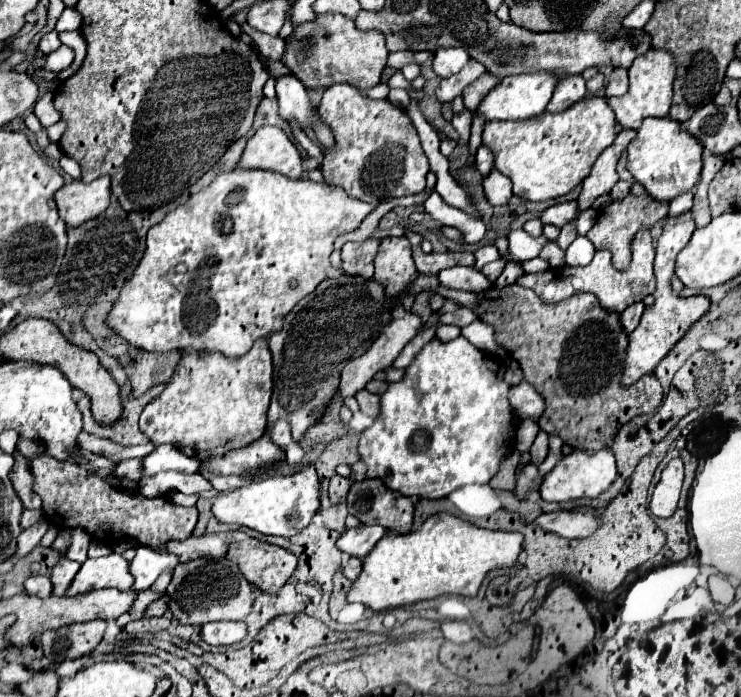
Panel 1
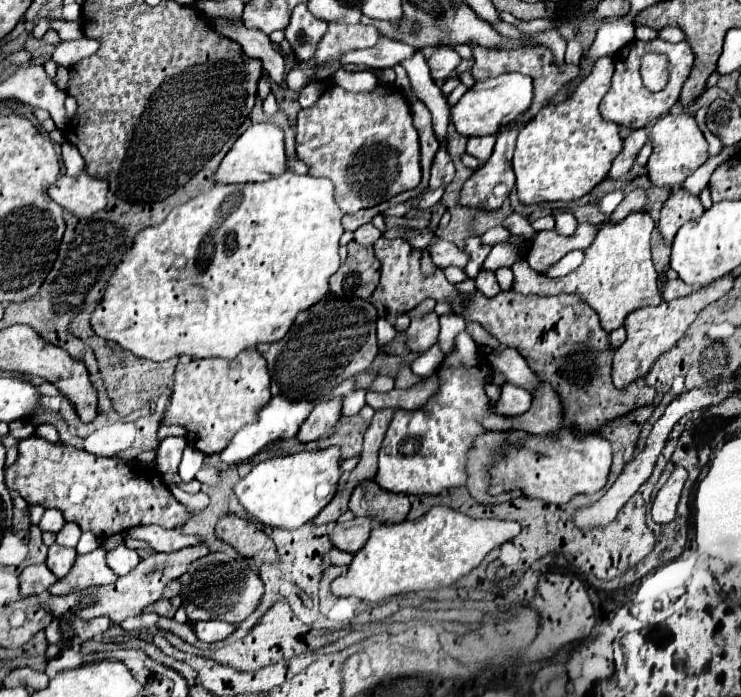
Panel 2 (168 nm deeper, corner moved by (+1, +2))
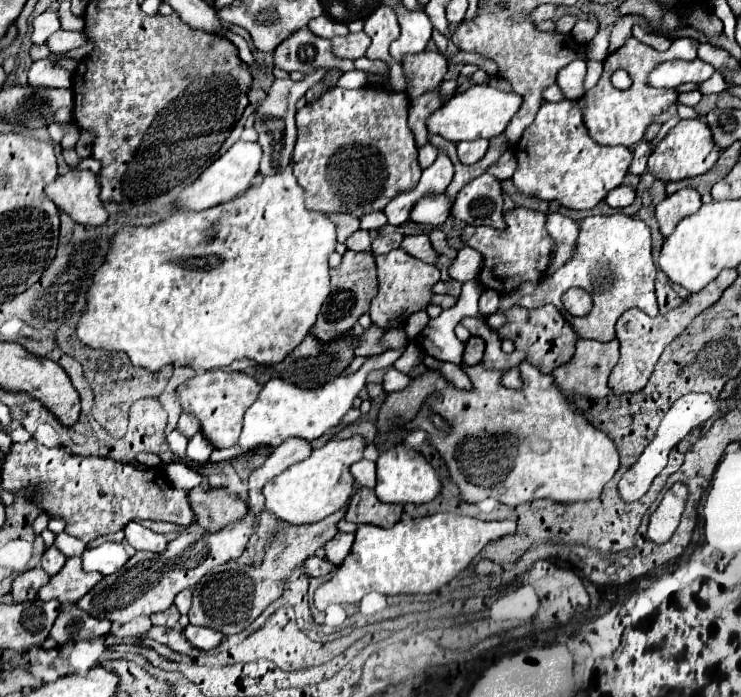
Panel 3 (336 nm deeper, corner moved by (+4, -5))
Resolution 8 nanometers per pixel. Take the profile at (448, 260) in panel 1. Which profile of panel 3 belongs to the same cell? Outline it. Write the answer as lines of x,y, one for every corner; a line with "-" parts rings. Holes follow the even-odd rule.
414,235
414,237
404,237
402,249
408,251
408,255
420,259
420,261
426,261
426,263
434,263
438,259
438,255
432,251
432,245
430,245
430,239
428,235

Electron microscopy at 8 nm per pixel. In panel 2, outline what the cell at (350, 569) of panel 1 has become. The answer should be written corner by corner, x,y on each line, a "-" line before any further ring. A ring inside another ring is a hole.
333,548
333,550
329,550
329,554
327,554
327,564
335,564
335,566
349,566
349,564
351,564
351,560
353,560
353,554
343,552
343,550
339,550
339,548

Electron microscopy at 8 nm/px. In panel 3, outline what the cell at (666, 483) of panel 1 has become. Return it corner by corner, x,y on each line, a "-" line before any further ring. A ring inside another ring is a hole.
674,483
666,493
656,511
650,515
648,523
648,537
654,543
666,543
674,535
682,511
688,501
688,487
682,483

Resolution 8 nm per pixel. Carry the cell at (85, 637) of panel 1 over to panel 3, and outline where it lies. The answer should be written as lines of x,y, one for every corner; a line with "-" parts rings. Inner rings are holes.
72,605
70,609
66,609
58,615
50,635
56,639
58,645
64,645
64,643
72,643
72,641
76,643
76,641
84,641
84,639
104,637
110,633
110,625
112,623
108,619
94,619
86,611

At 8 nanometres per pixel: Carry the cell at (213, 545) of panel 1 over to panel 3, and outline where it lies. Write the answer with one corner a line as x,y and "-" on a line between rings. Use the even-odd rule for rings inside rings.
128,523
124,527
126,541
136,549
136,551
152,551
152,553
162,553
166,549
166,537
160,533
154,533
140,523

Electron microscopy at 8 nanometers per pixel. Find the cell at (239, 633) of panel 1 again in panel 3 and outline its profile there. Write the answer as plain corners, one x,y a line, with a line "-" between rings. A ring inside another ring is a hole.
188,625
184,629
184,637
198,649
214,649
220,641
222,641
222,633
210,629
210,627
196,627
196,625

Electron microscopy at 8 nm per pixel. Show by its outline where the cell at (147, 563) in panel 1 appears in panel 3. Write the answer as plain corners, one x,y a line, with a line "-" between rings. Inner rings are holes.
102,543
98,547
86,549
82,555
84,571
96,571
102,575
112,575
126,563
128,555
120,543

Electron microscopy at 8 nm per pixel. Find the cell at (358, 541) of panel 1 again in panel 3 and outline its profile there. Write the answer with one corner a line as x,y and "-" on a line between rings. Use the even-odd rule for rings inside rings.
338,531
338,533
324,545
326,559
328,559
332,565
338,567
338,565
344,561
344,557
350,553
352,543
354,543
354,533
342,533
342,531

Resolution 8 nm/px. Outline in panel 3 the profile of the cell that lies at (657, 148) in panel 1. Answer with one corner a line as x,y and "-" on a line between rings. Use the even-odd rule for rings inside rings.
682,119
676,127
668,131
668,135
656,145
648,159
648,171
662,181
682,181
688,177
702,175
712,169
712,165
720,157
720,147
716,147
712,139
710,127
704,123
704,119

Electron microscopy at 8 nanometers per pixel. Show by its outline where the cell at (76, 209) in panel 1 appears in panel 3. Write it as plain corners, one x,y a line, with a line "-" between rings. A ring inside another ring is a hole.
70,169
46,187
46,195
76,223
102,225
108,219
108,213
98,197
98,177
92,171

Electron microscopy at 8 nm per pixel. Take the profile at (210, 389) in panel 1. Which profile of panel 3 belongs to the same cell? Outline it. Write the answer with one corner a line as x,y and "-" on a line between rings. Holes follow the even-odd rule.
212,369
206,373
200,373
192,377
184,387
180,387
180,403
184,411
196,413
196,417
202,421
202,431
210,439
210,443
218,449
232,447
242,431
242,415
254,403
258,397
258,391
262,389
262,383
250,375
250,373
226,373
222,369

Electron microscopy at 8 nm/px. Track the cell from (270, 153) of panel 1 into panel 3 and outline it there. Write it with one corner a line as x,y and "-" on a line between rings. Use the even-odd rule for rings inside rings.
234,143
222,157
218,157
194,183
190,183
174,201
174,207
178,211
204,211
218,203
226,203
240,193
244,193
254,179
258,177
258,165
262,159
262,149
258,143

